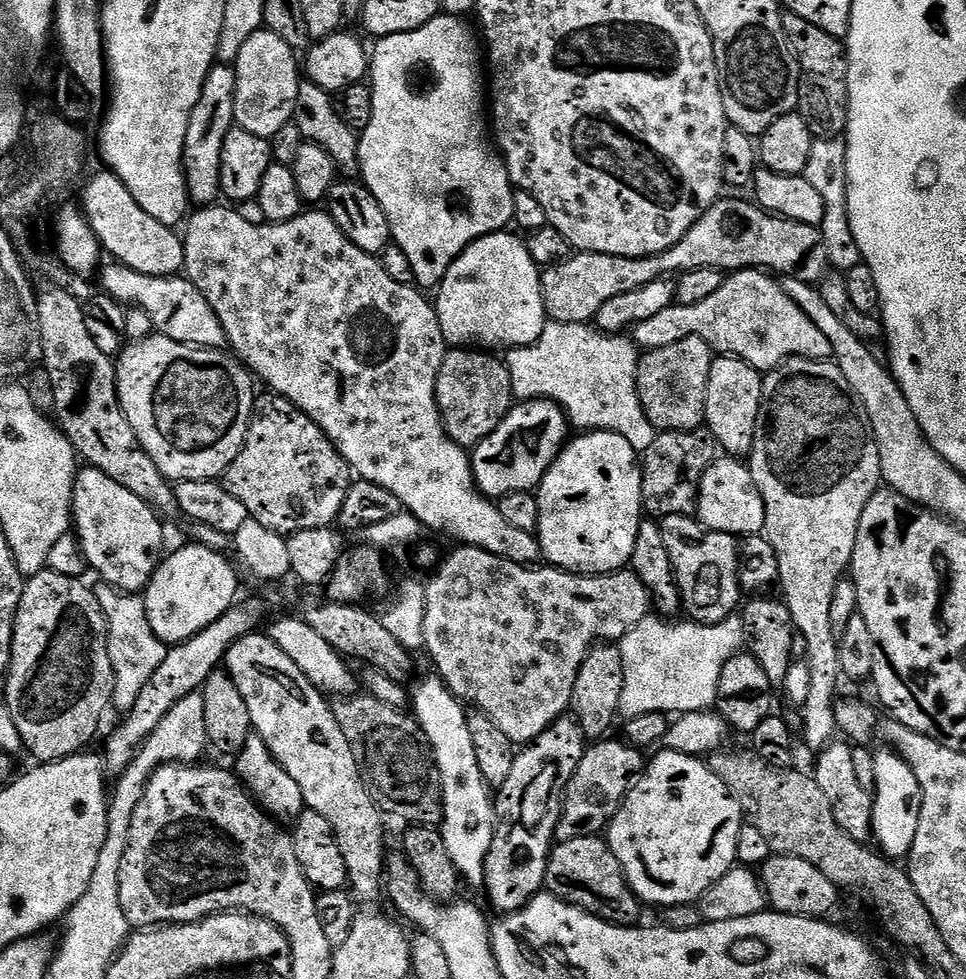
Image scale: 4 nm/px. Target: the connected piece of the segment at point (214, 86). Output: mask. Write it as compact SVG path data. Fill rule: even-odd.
M217 63L205 78L201 93L190 120L186 126L184 139L184 178L188 183L188 199L196 206L212 206L220 196L220 171L222 170L222 142L232 127L234 98L236 97L236 69L227 64Z

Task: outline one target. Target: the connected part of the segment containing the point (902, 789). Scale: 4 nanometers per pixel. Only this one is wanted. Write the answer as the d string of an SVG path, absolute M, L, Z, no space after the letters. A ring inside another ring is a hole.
M894 750L875 753L874 778L876 791L872 798L872 834L879 851L889 858L907 857L914 834L918 834L918 818L922 810L922 790L914 770Z

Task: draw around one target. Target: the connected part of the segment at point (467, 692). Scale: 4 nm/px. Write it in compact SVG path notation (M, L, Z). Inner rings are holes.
M460 546L457 549L457 552L450 553L445 560L443 557L442 563L431 573L432 581L427 581L423 651L436 663L435 671L457 700L484 712L492 719L494 726L500 727L505 732L506 738L510 738L513 744L517 746L529 744L531 740L538 738L538 734L546 731L555 720L561 719L571 709L574 682L578 678L578 670L582 670L582 662L586 658L586 654L597 641L618 642L630 630L634 630L634 626L638 626L638 622L642 622L642 618L646 618L653 611L652 595L648 593L646 586L631 570L608 572L604 576L584 576L580 572L566 572L562 568L551 566L540 568L541 566L506 562L506 558L498 558L481 548Z

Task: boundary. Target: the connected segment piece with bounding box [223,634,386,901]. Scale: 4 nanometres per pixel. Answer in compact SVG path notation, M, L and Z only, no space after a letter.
M249 634L234 642L234 646L230 646L228 653L224 655L223 667L234 686L238 686L238 694L242 694L246 710L250 710L253 733L260 736L262 742L266 742L270 754L274 754L282 770L286 770L286 774L290 774L290 778L298 782L298 790L302 790L305 805L322 814L326 822L330 822L342 850L342 858L346 858L351 895L357 901L376 900L379 896L381 899L386 884L385 817L380 807L372 801L372 795L368 793L368 787L360 776L354 750L350 750L350 742L346 742L346 734L342 734L342 726L338 726L334 718L329 697L313 686L310 678L306 678L306 674L302 674L302 670L294 666L294 661L287 654L274 646L267 634Z

